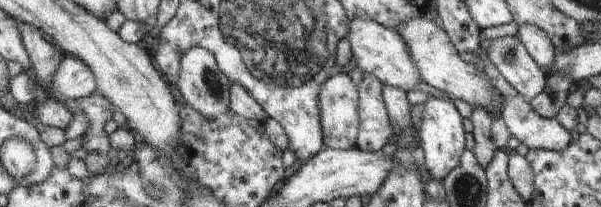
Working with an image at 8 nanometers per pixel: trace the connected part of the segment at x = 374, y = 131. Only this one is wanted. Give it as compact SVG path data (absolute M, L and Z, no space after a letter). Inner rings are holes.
M361 73L362 79L356 84L359 93L359 132L355 147L362 151L379 152L394 129L382 98L382 82L372 74Z

